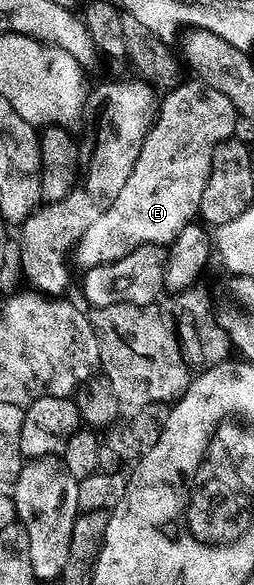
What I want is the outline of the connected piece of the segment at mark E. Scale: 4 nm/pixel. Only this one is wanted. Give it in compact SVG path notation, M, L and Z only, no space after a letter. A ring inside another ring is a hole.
M196 78L186 79L177 87L168 89L157 109L153 129L143 142L143 150L139 150L139 158L135 158L135 170L131 170L127 186L119 190L119 198L115 198L115 202L107 211L99 214L97 223L92 224L75 245L77 260L82 264L82 269L94 268L96 264L110 264L113 260L123 258L141 244L168 245L177 237L179 230L194 223L201 210L203 186L207 186L207 174L211 170L215 146L219 141L232 137L237 116L235 106L231 106L227 94L211 90L211 86L202 84Z

